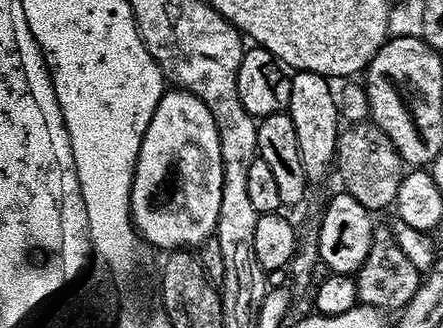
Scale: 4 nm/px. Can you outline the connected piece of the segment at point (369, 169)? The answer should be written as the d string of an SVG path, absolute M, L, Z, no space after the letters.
M371 120L356 122L353 126L345 125L340 137L336 139L336 156L334 170L340 173L344 181L343 189L358 204L362 204L369 212L384 210L393 205L398 196L398 188L402 177L402 161L390 136Z

